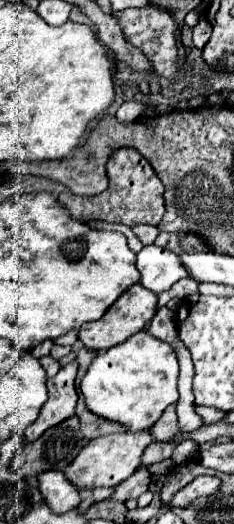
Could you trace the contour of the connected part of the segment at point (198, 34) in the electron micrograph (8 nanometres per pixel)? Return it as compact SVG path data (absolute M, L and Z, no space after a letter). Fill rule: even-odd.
M200 17L198 25L196 25L194 31L192 31L192 41L194 41L194 47L196 47L196 49L202 49L202 47L208 43L210 31L212 31L212 27L210 27L210 23L206 21L206 17Z

